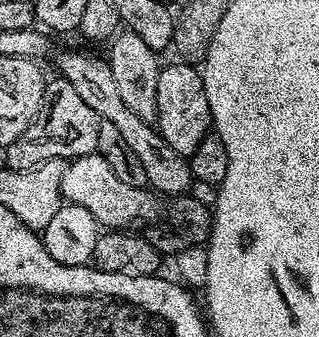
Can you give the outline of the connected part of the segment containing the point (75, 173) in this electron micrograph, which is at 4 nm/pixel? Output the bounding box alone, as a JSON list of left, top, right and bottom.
[60,154,158,230]

